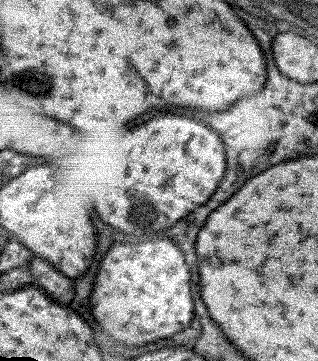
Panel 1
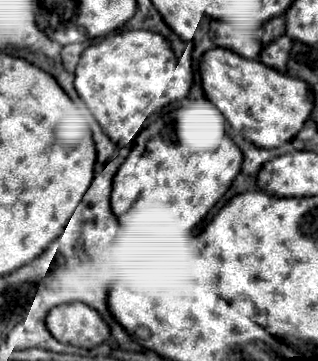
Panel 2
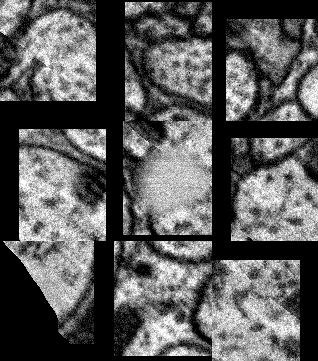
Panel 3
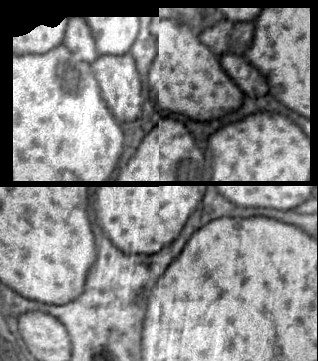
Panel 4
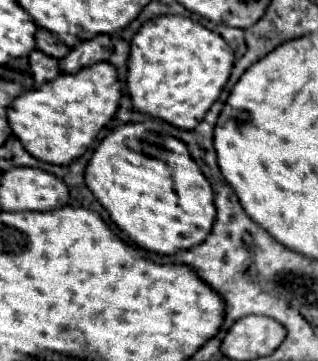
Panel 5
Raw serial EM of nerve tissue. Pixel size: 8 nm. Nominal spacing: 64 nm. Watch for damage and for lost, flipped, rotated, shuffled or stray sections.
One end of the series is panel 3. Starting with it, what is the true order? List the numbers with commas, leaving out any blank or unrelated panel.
3, 2, 5, 1, 4

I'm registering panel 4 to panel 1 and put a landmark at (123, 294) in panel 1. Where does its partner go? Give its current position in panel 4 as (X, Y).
(262, 147)

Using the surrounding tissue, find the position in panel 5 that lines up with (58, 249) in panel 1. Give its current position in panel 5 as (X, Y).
(80, 87)

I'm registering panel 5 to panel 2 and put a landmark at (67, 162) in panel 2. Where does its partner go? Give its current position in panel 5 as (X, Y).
(243, 148)

